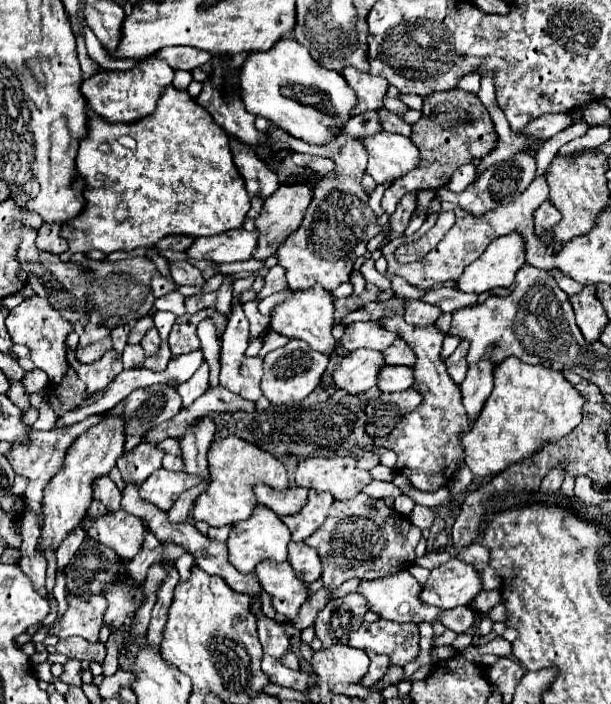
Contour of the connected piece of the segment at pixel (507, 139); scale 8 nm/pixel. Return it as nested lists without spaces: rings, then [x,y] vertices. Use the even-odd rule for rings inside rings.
[[[494,111],[494,113],[490,113],[490,117],[496,123],[496,133],[500,135],[500,141],[498,141],[494,153],[490,153],[486,159],[482,159],[482,163],[478,165],[478,173],[482,173],[490,165],[502,163],[506,157],[512,157],[514,153],[526,151],[526,145],[530,145],[528,137],[522,137],[522,133],[512,133],[502,111]]]

